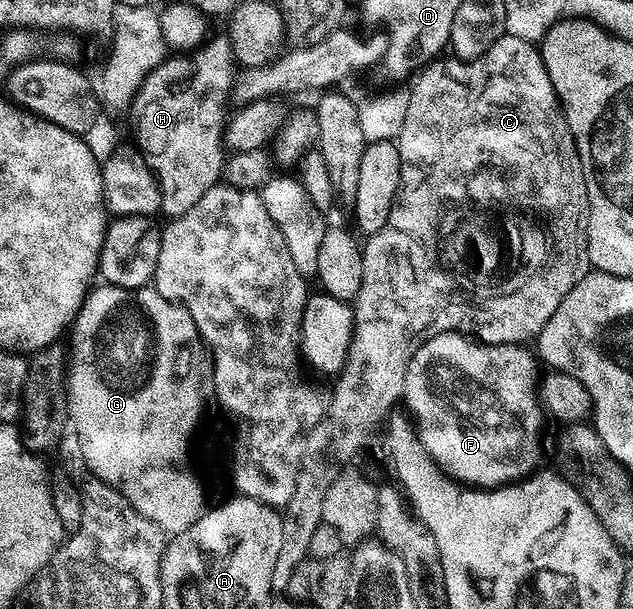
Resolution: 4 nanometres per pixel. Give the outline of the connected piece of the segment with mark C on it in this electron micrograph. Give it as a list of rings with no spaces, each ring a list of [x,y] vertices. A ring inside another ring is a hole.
[[[503,33],[498,40],[493,43],[490,48],[483,53],[480,57],[476,57],[475,59],[468,59],[468,60],[461,60],[457,57],[449,57],[450,59],[446,59],[447,57],[438,57],[433,61],[425,64],[417,72],[418,80],[414,83],[414,88],[409,88],[408,91],[408,109],[404,113],[404,125],[400,129],[400,133],[398,134],[398,138],[396,140],[398,144],[398,152],[400,153],[400,185],[398,186],[398,202],[392,205],[392,213],[388,213],[388,221],[384,225],[384,229],[380,229],[380,233],[376,233],[375,235],[369,236],[365,240],[364,246],[361,248],[362,259],[363,259],[363,280],[360,281],[360,289],[358,291],[358,295],[352,300],[352,306],[354,308],[354,335],[350,338],[350,348],[348,349],[348,357],[346,358],[346,365],[342,369],[341,373],[337,376],[336,382],[338,384],[334,387],[334,395],[333,391],[332,394],[329,396],[328,404],[325,409],[324,414],[322,414],[321,421],[314,425],[310,430],[306,432],[303,436],[302,440],[302,449],[301,449],[301,468],[297,471],[296,477],[296,488],[295,492],[292,493],[292,500],[286,504],[284,508],[285,515],[282,518],[282,525],[281,525],[281,541],[280,541],[280,550],[277,553],[276,557],[276,565],[273,567],[273,573],[268,577],[268,583],[271,587],[271,590],[279,591],[279,593],[285,592],[285,589],[288,585],[288,581],[291,580],[292,573],[295,572],[296,565],[300,564],[309,556],[309,550],[311,545],[312,535],[315,533],[315,529],[318,528],[319,524],[323,522],[323,515],[325,512],[324,507],[324,500],[326,498],[326,490],[327,486],[323,483],[323,481],[328,477],[331,476],[336,470],[344,467],[344,462],[341,461],[338,455],[336,455],[334,442],[336,437],[338,437],[338,433],[340,433],[340,429],[342,429],[342,423],[348,419],[356,419],[358,421],[358,425],[360,425],[360,421],[368,421],[368,419],[372,419],[372,415],[376,417],[376,409],[374,409],[374,413],[370,413],[368,411],[368,407],[386,407],[382,411],[382,415],[387,418],[391,412],[395,410],[396,401],[402,399],[402,390],[404,389],[404,381],[406,380],[406,367],[412,361],[412,357],[416,353],[416,349],[420,349],[423,347],[428,340],[432,337],[436,337],[440,333],[444,333],[445,331],[456,331],[459,333],[465,333],[471,337],[479,337],[483,342],[486,343],[517,343],[519,345],[526,345],[529,344],[531,341],[537,340],[538,334],[544,329],[544,325],[548,325],[548,317],[552,317],[552,313],[556,313],[556,309],[558,308],[558,302],[567,295],[568,292],[573,289],[579,281],[581,281],[587,273],[592,270],[590,265],[590,258],[586,253],[586,240],[583,235],[583,227],[584,227],[584,220],[586,218],[587,213],[587,205],[586,205],[586,186],[584,185],[584,173],[582,172],[582,166],[580,165],[580,157],[578,156],[578,150],[576,149],[576,145],[574,144],[574,138],[570,136],[570,130],[566,128],[566,119],[562,115],[562,104],[558,102],[558,95],[554,91],[554,86],[552,85],[552,81],[548,77],[548,73],[546,72],[546,66],[544,65],[544,61],[542,60],[542,52],[539,50],[537,46],[533,42],[528,40],[521,40],[520,37],[514,37],[507,33]]]

